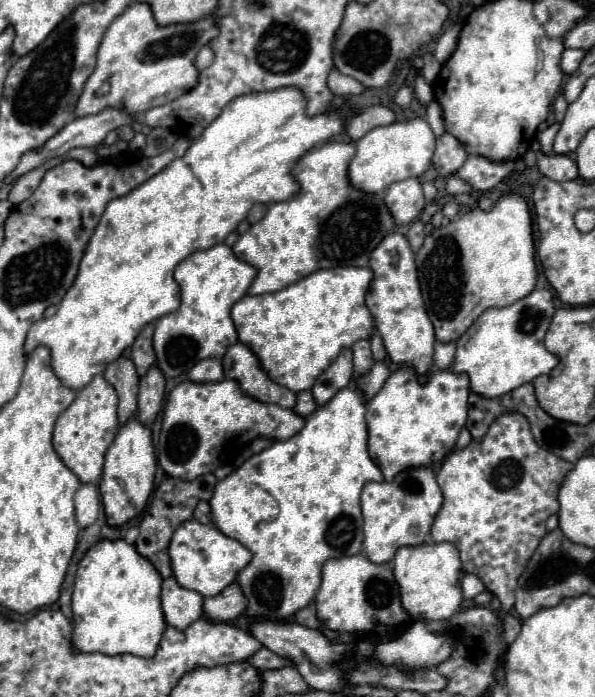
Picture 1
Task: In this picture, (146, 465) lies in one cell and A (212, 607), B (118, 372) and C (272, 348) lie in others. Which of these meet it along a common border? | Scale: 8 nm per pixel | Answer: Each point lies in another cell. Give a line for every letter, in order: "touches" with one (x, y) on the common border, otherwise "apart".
A: apart
B: touches (128, 420)
C: apart

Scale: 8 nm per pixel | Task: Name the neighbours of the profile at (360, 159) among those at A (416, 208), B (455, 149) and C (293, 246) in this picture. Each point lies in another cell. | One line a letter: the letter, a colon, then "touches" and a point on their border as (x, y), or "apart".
A: touches (394, 182)
B: touches (433, 153)
C: touches (349, 179)

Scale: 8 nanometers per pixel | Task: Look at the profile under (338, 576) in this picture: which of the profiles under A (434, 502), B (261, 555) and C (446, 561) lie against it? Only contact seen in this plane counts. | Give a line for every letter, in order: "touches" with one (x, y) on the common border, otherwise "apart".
A: touches (373, 561)
B: touches (324, 564)
C: touches (399, 592)

